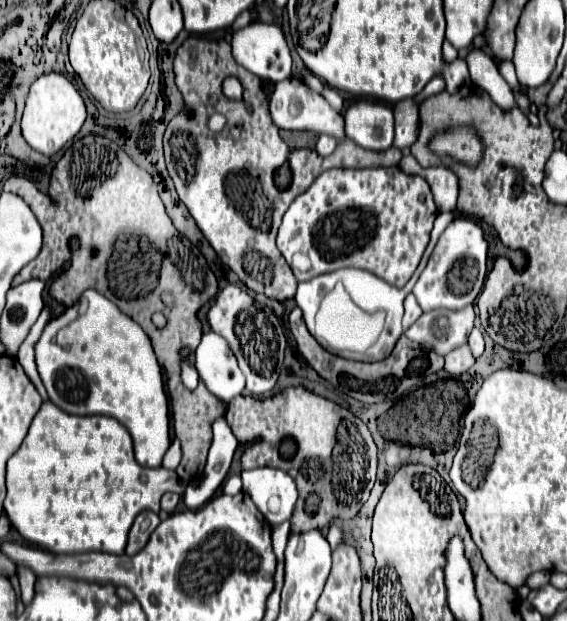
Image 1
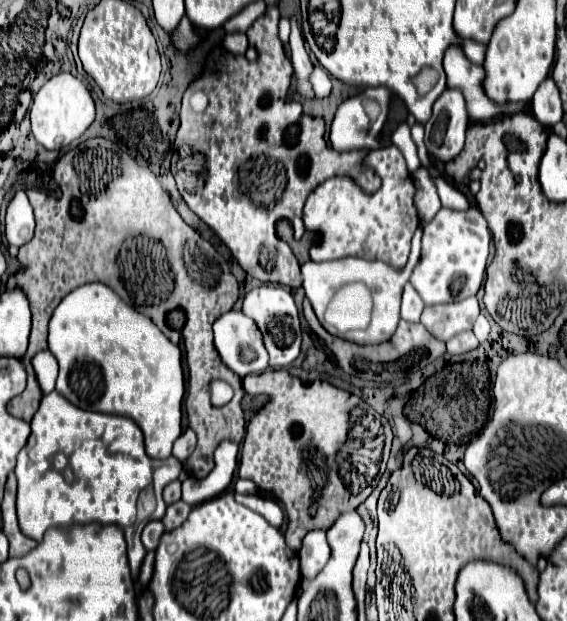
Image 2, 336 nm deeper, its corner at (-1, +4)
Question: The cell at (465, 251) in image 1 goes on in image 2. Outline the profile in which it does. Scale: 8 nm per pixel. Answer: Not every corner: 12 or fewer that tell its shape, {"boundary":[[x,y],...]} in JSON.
{"boundary":[[440,209],[424,227],[410,283],[430,299],[476,295],[484,215]]}

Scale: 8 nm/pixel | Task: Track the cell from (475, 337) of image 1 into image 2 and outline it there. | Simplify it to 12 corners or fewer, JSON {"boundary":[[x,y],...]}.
{"boundary":[[480,314],[474,323],[474,333],[480,341],[486,341],[490,323]]}

